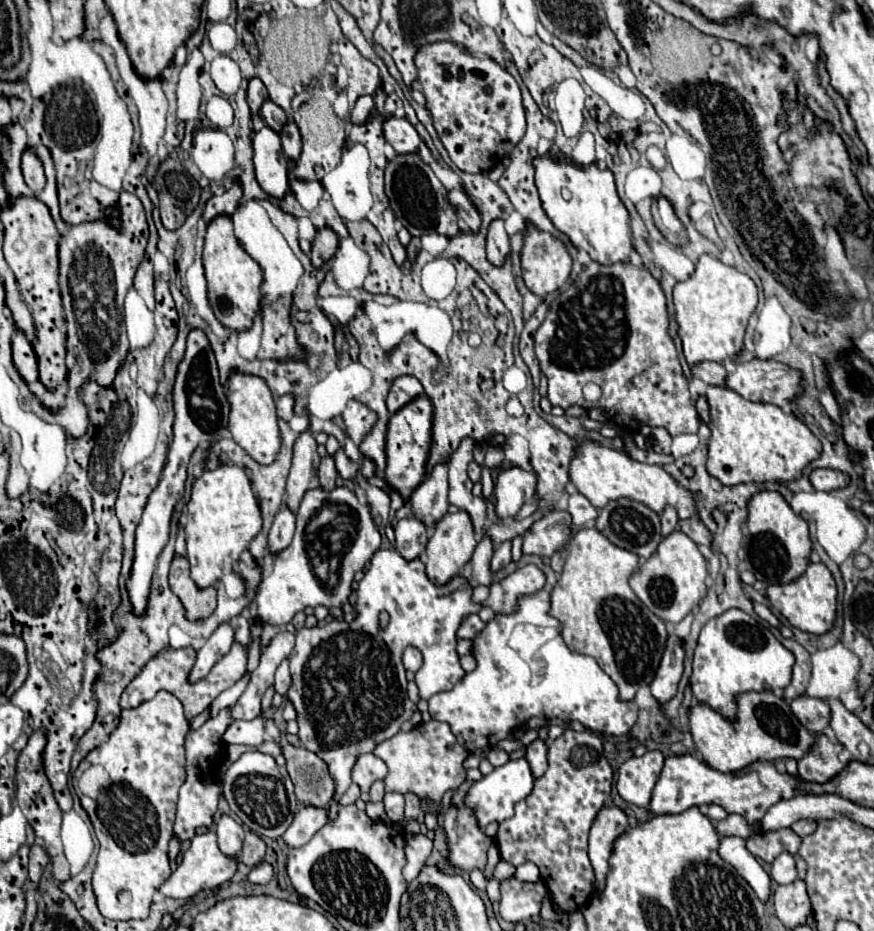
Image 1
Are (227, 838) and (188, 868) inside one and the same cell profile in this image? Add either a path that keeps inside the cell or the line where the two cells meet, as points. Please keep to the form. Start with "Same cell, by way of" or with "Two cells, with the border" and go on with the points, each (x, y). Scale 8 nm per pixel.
Two cells, with the border (213, 827), (217, 834), (217, 843), (220, 850), (226, 856), (232, 856), (232, 858), (237, 859)

